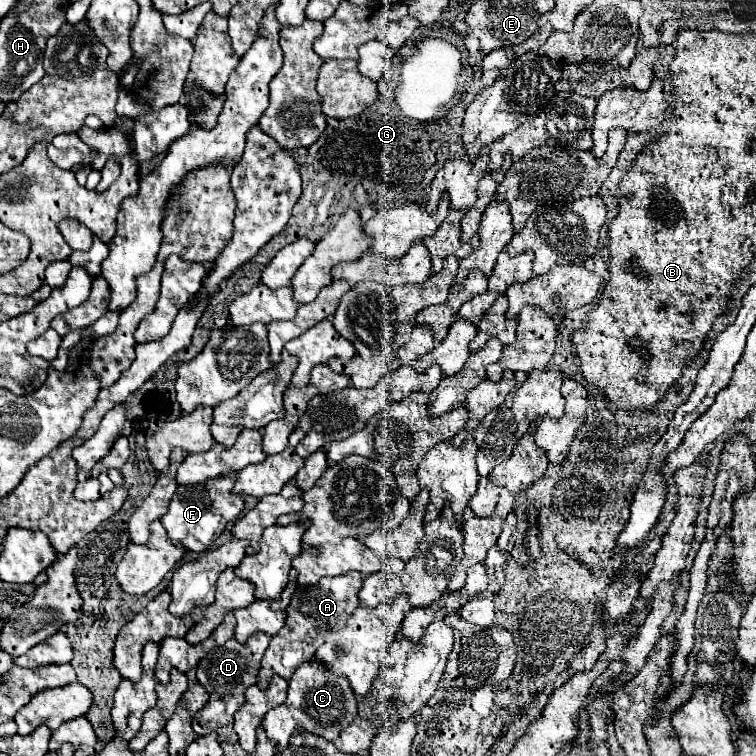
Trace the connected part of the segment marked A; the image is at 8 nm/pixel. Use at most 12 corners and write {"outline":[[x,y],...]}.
{"outline":[[363,577],[301,589],[271,639],[257,687],[291,679],[359,607]]}

